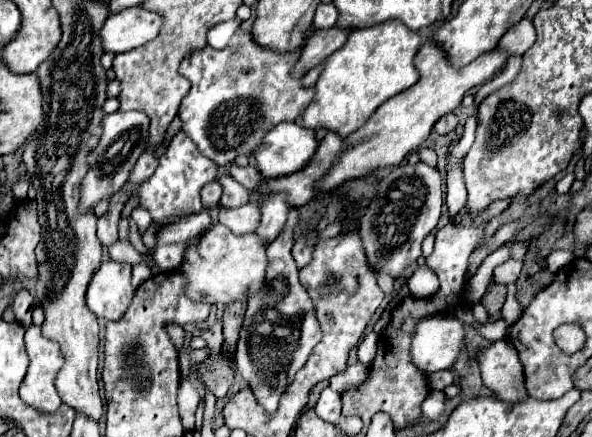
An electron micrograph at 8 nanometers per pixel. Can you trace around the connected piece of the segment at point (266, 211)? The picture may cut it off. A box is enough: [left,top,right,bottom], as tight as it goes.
[257,193,287,245]

